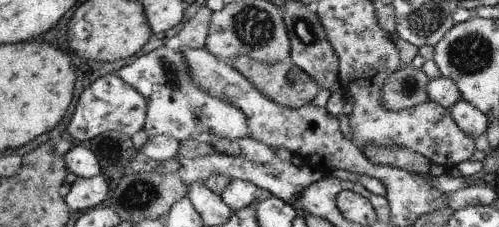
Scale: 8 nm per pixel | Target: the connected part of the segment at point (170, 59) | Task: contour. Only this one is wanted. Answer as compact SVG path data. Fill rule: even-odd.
M163 46L125 64L116 74L130 84L147 101L147 112L143 132L151 138L169 135L183 142L195 139L209 143L213 139L232 141L248 136L247 117L233 104L219 100L201 90L191 80L179 50Z

